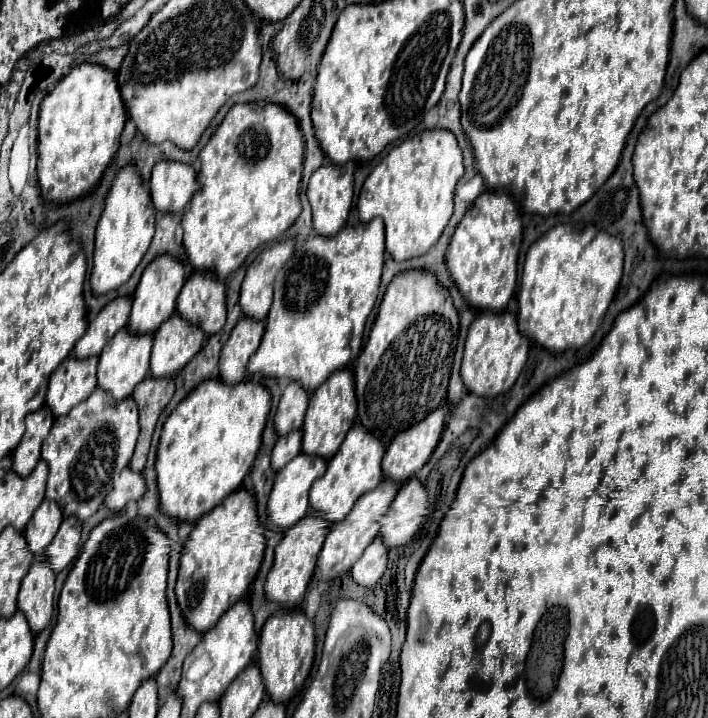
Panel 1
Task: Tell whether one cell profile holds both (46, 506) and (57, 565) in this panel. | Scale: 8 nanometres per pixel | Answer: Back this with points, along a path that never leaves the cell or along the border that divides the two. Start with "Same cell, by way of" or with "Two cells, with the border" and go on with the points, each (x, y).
Two cells, with the border (43, 556), (46, 547), (54, 540), (63, 518)

